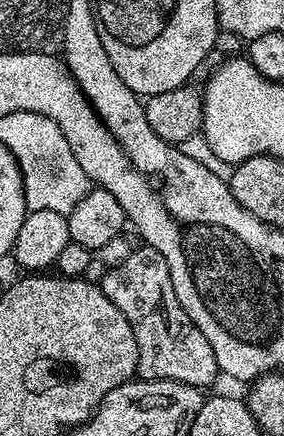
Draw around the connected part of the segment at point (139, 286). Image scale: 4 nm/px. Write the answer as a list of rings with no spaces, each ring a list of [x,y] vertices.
[[[138,246],[135,252],[128,253],[115,268],[103,274],[100,287],[132,326],[138,347],[137,379],[171,380],[199,390],[206,390],[214,379],[219,379],[216,354],[212,354],[208,338],[200,334],[184,306],[180,306],[176,290],[172,290],[168,262],[155,248]]]

